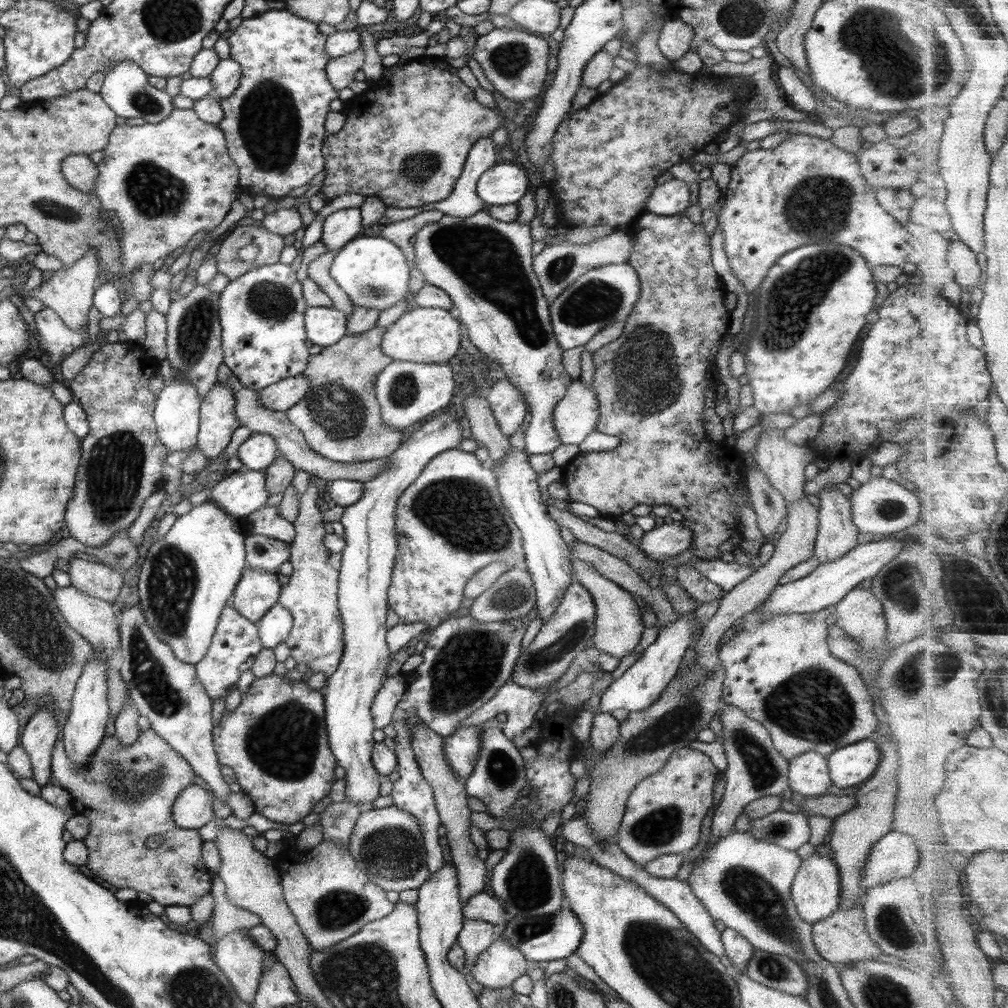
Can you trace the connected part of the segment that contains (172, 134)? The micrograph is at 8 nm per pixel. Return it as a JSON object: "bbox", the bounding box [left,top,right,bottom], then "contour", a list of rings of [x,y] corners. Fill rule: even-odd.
{"bbox":[95,108,239,315],"contour":[[[174,108],[170,116],[166,120],[158,123],[145,123],[142,125],[118,125],[114,128],[114,131],[110,134],[109,144],[102,150],[102,162],[97,164],[99,175],[95,182],[95,195],[100,200],[100,205],[102,205],[102,212],[107,213],[113,211],[116,215],[115,222],[122,226],[124,233],[119,235],[119,245],[121,248],[121,276],[125,280],[125,290],[123,291],[123,303],[121,306],[121,314],[128,315],[132,314],[136,309],[138,309],[139,300],[135,299],[131,295],[131,276],[135,271],[135,268],[140,267],[141,264],[154,264],[156,260],[160,258],[169,257],[174,250],[186,246],[194,234],[198,234],[200,230],[204,232],[210,232],[220,226],[224,222],[224,218],[232,208],[232,203],[236,200],[236,188],[239,188],[239,168],[238,165],[230,158],[228,155],[228,150],[226,146],[225,136],[222,130],[218,128],[218,125],[202,122],[200,118],[196,115],[194,110],[179,110]]]}

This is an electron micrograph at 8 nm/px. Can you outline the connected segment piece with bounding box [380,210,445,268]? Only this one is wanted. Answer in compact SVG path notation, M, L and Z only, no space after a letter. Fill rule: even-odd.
M438 210L421 212L417 216L407 220L400 220L394 223L384 223L381 231L381 237L387 238L403 250L406 262L409 268L415 267L415 248L412 240L417 230L420 230L425 224L438 222L442 216L445 216Z

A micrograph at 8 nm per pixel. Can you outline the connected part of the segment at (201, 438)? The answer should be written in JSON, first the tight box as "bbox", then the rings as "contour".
{"bbox":[197,383,240,459],"contour":[[[216,383],[209,393],[201,400],[199,433],[197,434],[197,446],[208,459],[215,459],[231,443],[234,431],[240,427],[238,417],[235,415],[236,397],[230,387]]]}

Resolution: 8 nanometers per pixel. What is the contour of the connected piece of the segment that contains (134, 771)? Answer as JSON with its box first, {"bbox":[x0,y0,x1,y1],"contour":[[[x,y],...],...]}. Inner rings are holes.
{"bbox":[51,727,213,907],"contour":[[[152,727],[148,728],[145,731],[141,731],[138,735],[138,738],[134,740],[131,745],[127,747],[122,746],[119,743],[119,740],[115,738],[115,735],[108,736],[104,735],[101,745],[94,751],[90,758],[88,759],[87,765],[85,767],[80,767],[79,769],[76,766],[72,766],[70,757],[67,754],[65,749],[65,744],[63,740],[56,741],[55,750],[51,758],[51,771],[52,771],[52,780],[54,783],[57,783],[63,789],[66,789],[70,796],[72,797],[71,805],[75,810],[76,815],[83,816],[89,820],[90,825],[90,834],[86,836],[82,841],[88,847],[89,855],[87,858],[86,866],[90,868],[90,872],[94,872],[98,878],[106,878],[104,882],[112,884],[117,890],[122,890],[122,888],[132,888],[138,892],[145,892],[149,894],[154,901],[162,906],[187,906],[190,907],[193,904],[196,904],[202,896],[211,892],[213,878],[210,877],[210,870],[205,865],[205,862],[202,858],[202,849],[205,841],[200,838],[200,834],[197,830],[182,830],[176,826],[175,820],[173,819],[173,806],[175,800],[180,796],[180,793],[188,786],[192,785],[194,782],[194,769],[190,766],[190,763],[179,754],[178,751],[175,751],[168,743],[167,740],[164,740]],[[151,836],[162,836],[164,843],[160,847],[155,849],[150,849],[146,847],[146,840]]]}

